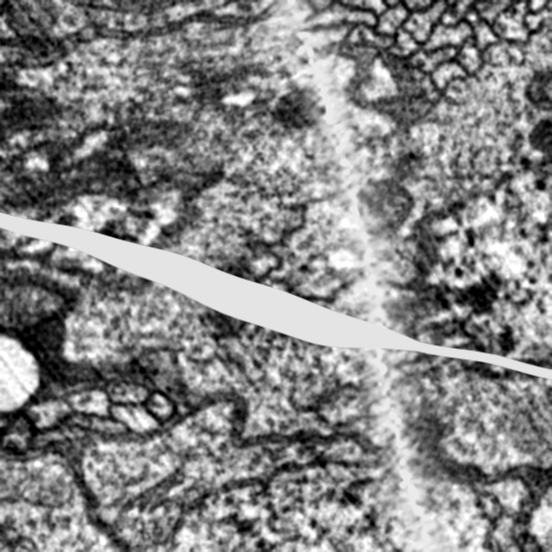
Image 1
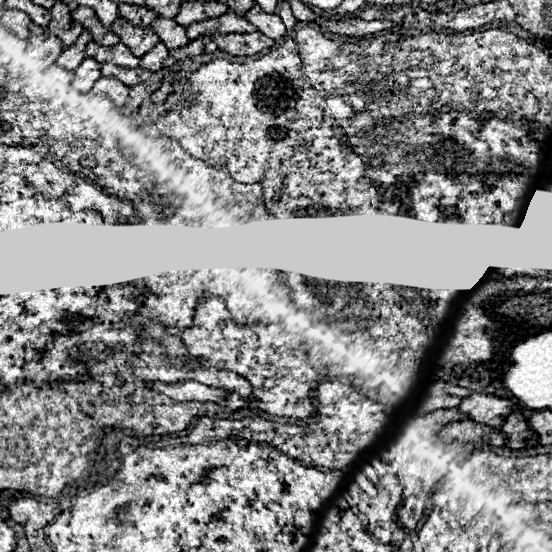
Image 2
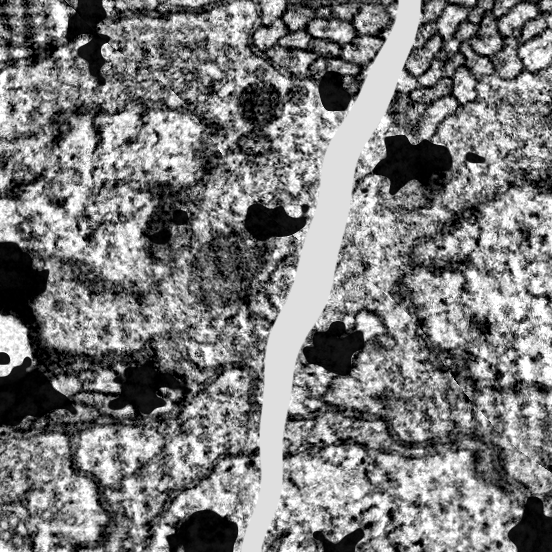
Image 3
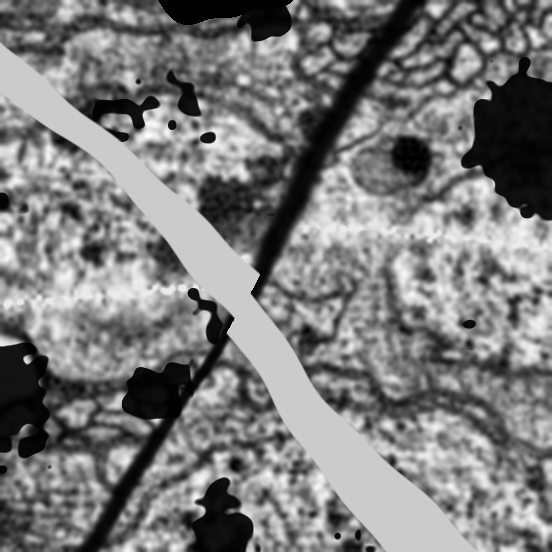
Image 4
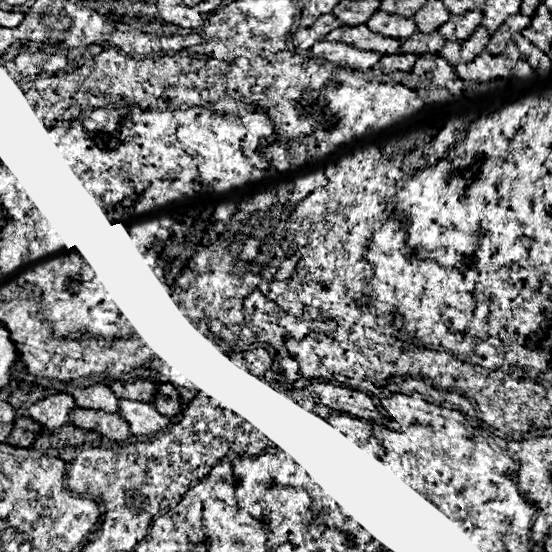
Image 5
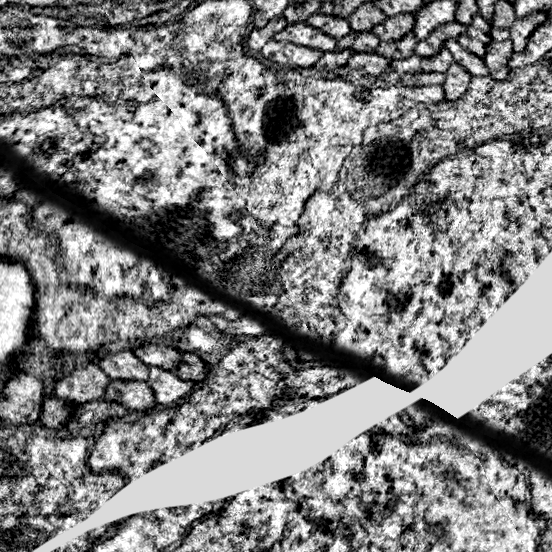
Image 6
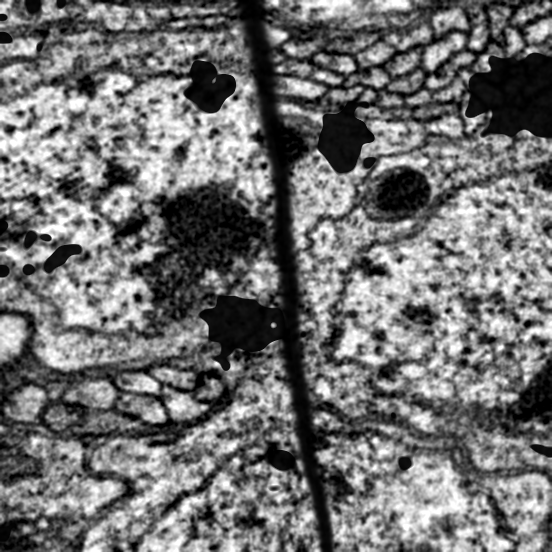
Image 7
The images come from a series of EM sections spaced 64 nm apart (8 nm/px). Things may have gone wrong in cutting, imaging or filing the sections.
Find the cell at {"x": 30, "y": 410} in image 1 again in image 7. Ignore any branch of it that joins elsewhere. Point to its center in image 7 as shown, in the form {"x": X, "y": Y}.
{"x": 96, "y": 394}

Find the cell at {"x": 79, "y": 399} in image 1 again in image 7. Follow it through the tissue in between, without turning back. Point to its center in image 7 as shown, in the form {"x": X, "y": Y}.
{"x": 132, "y": 383}

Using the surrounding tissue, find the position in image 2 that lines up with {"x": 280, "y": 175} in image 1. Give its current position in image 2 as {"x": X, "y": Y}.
{"x": 291, "y": 154}

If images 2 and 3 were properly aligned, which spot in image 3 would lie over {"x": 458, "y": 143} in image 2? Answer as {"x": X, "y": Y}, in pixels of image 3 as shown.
{"x": 118, "y": 148}

